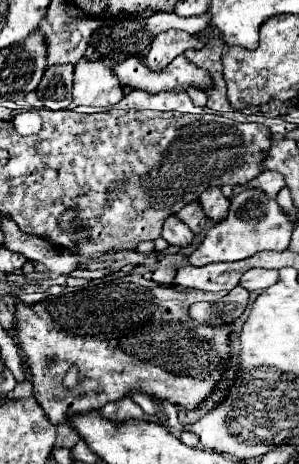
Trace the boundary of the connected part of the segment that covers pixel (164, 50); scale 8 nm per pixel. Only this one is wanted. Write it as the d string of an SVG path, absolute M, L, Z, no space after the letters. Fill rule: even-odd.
M168 30L154 36L152 46L144 58L152 70L160 70L162 66L172 62L178 54L182 54L188 48L202 48L202 42L194 40L194 36L190 36L188 32Z

